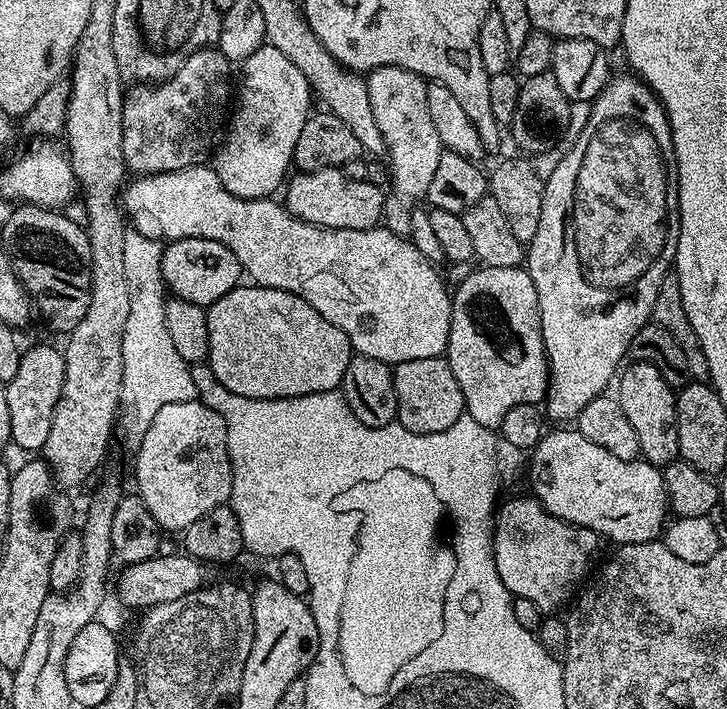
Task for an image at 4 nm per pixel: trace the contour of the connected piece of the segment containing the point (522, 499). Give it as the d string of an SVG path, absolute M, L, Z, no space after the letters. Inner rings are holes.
M528 494L516 496L505 504L503 501L494 516L492 557L498 566L498 578L502 578L509 594L534 602L534 606L538 606L544 614L559 613L560 607L564 603L567 605L573 599L572 591L583 582L584 575L587 574L600 544L602 545L601 537L597 536L594 530L559 520L544 509L539 500Z

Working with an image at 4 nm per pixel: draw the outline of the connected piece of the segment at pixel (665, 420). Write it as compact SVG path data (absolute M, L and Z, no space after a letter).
M637 360L629 365L629 368L625 367L618 376L618 399L630 426L634 426L634 434L638 434L640 456L649 464L657 466L673 464L680 454L676 425L676 392L666 382L666 378L658 374L656 367L650 366L650 362Z

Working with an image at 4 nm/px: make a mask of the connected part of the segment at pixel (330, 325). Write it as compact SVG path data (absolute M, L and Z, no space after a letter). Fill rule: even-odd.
M248 282L222 294L218 302L207 305L206 311L210 334L206 368L218 382L222 382L222 386L226 386L226 390L230 390L230 394L238 394L242 398L277 400L334 392L343 385L346 366L350 366L354 355L350 338L346 338L334 322L326 322L326 318L322 318L322 314L318 314L318 310L314 310L314 306L310 306L310 302L301 296Z

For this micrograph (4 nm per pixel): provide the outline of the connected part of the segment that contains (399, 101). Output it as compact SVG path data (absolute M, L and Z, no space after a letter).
M398 66L374 68L367 73L366 81L374 119L385 140L390 184L400 184L400 188L404 188L404 192L412 192L412 196L416 196L416 192L423 192L427 196L442 151L438 130L434 130L426 103L428 84L424 77Z

